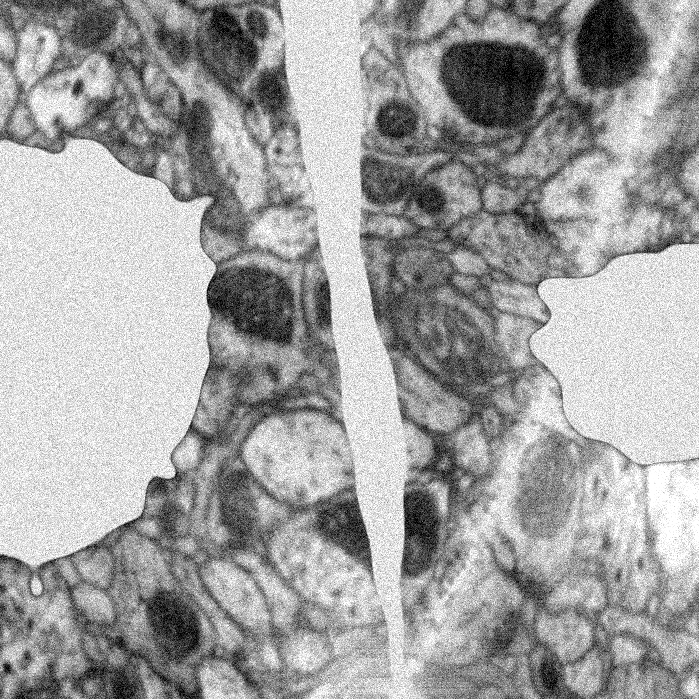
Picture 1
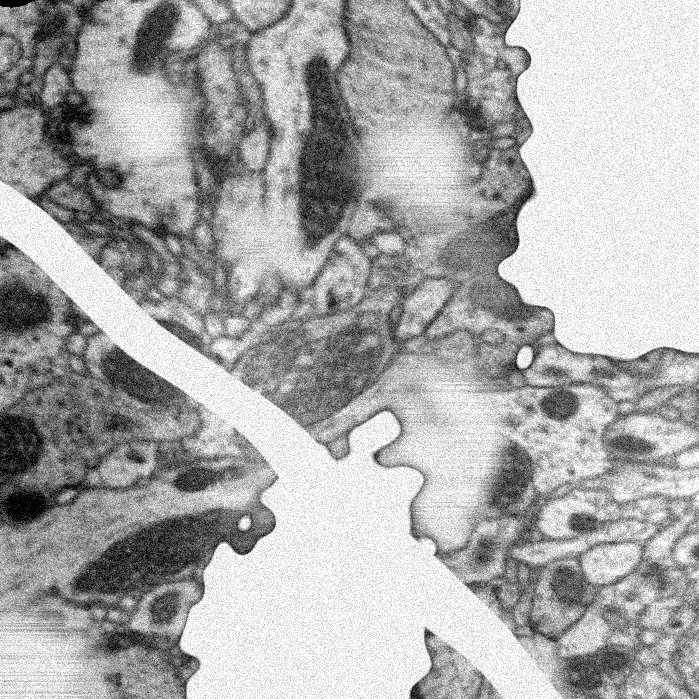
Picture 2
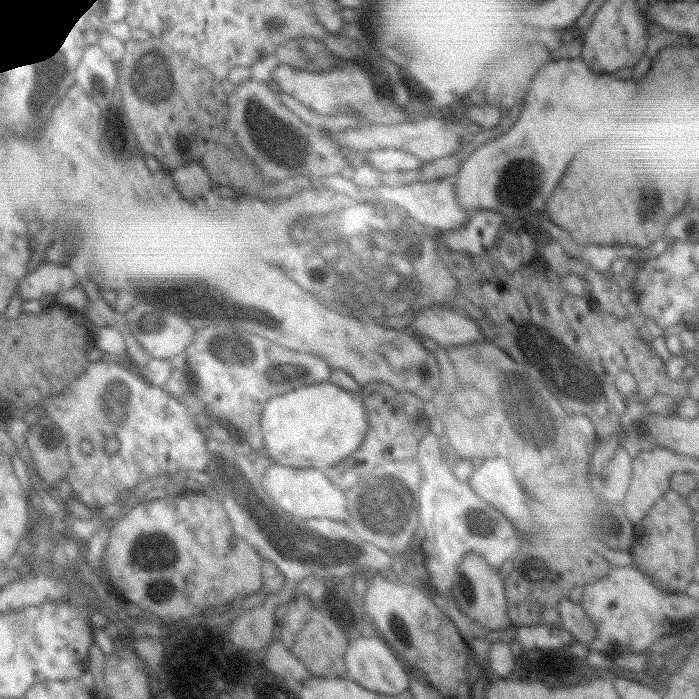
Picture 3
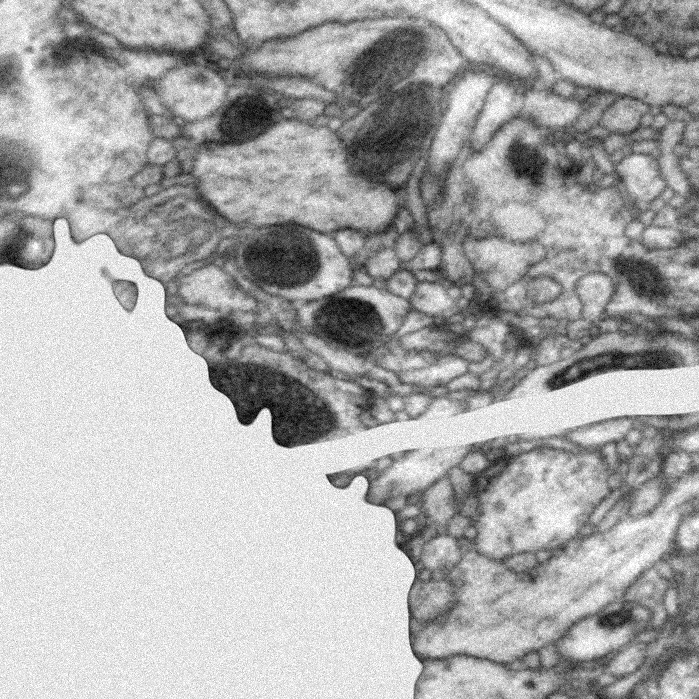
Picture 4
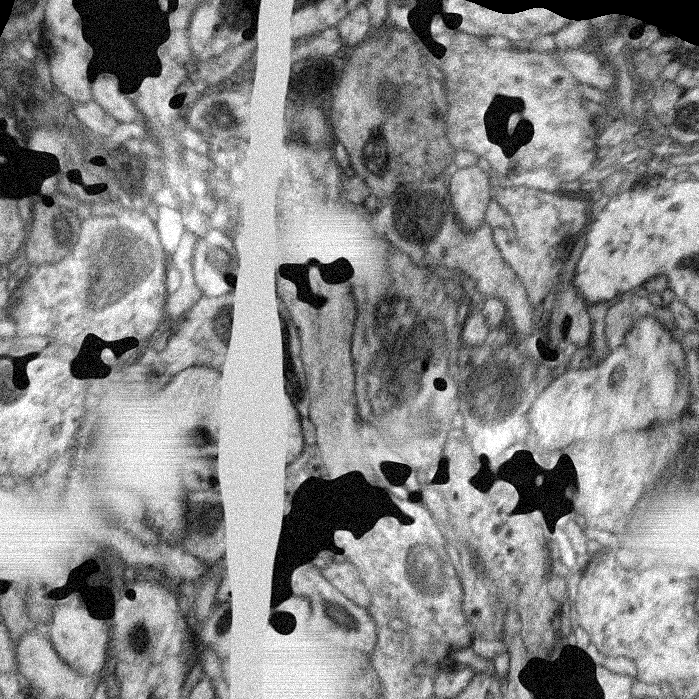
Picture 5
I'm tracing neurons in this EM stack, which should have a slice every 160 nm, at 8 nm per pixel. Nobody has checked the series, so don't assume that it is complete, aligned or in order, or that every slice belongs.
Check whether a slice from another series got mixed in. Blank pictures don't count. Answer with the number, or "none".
4

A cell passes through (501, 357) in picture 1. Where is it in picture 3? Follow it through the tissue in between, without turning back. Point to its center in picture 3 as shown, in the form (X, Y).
(475, 238)

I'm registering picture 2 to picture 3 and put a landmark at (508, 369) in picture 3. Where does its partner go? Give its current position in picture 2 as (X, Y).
(467, 294)

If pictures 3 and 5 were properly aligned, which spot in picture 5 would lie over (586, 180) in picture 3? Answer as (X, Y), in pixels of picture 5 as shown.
(616, 464)

